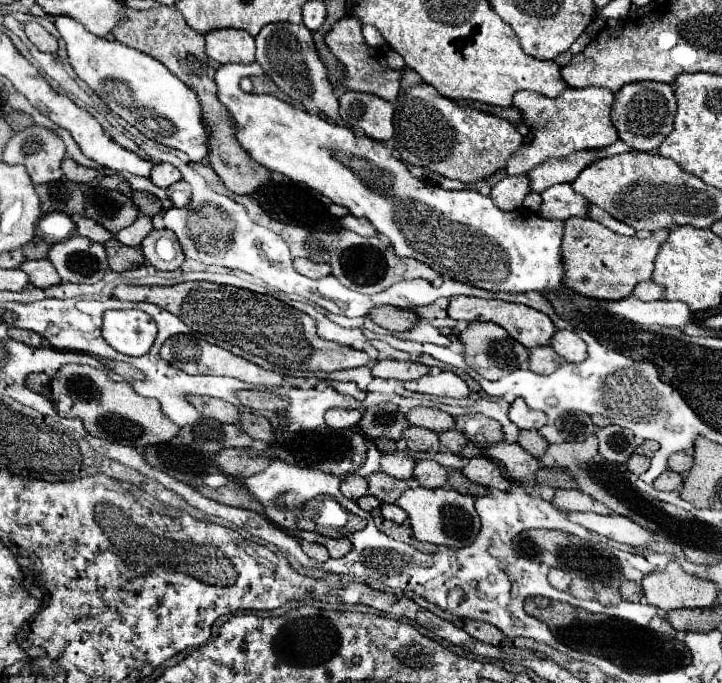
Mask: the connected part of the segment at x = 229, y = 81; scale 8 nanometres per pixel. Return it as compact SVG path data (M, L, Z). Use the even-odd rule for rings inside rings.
M257 62L249 65L223 64L215 72L219 90L217 98L235 120L237 142L255 162L271 172L285 174L298 185L329 196L335 204L349 208L353 216L365 216L391 240L397 256L417 258L443 276L471 282L477 288L493 292L557 292L561 288L563 220L545 220L537 214L531 214L529 210L503 212L489 196L481 196L479 190L471 186L463 190L443 190L433 182L417 180L409 174L405 164L381 142L367 136L355 136L353 130L331 124L321 116L303 112L275 96L243 92L240 88L241 79L253 76L263 76L263 70Z

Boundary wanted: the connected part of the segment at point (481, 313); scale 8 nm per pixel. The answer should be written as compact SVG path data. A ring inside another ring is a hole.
M453 296L449 302L449 316L453 320L465 320L465 322L495 322L499 326L503 326L511 338L515 338L519 344L523 344L525 348L533 348L533 346L545 346L549 344L551 336L555 334L555 324L543 314L537 312L529 306L523 304L507 304L503 300L485 300L485 298L469 298L469 296Z

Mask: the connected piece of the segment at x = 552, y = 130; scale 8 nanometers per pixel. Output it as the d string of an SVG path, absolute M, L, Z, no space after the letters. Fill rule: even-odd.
M569 88L561 98L545 98L537 92L517 92L513 96L513 106L523 112L523 118L533 134L533 142L521 146L509 158L507 172L513 176L527 174L547 158L561 158L577 150L599 150L617 142L617 132L611 124L613 92L605 88Z

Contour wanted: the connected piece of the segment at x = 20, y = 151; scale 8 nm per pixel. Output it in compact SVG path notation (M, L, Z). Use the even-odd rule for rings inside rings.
M29 126L13 134L3 152L3 160L7 164L23 164L35 184L59 180L63 176L63 156L63 140L41 126Z

